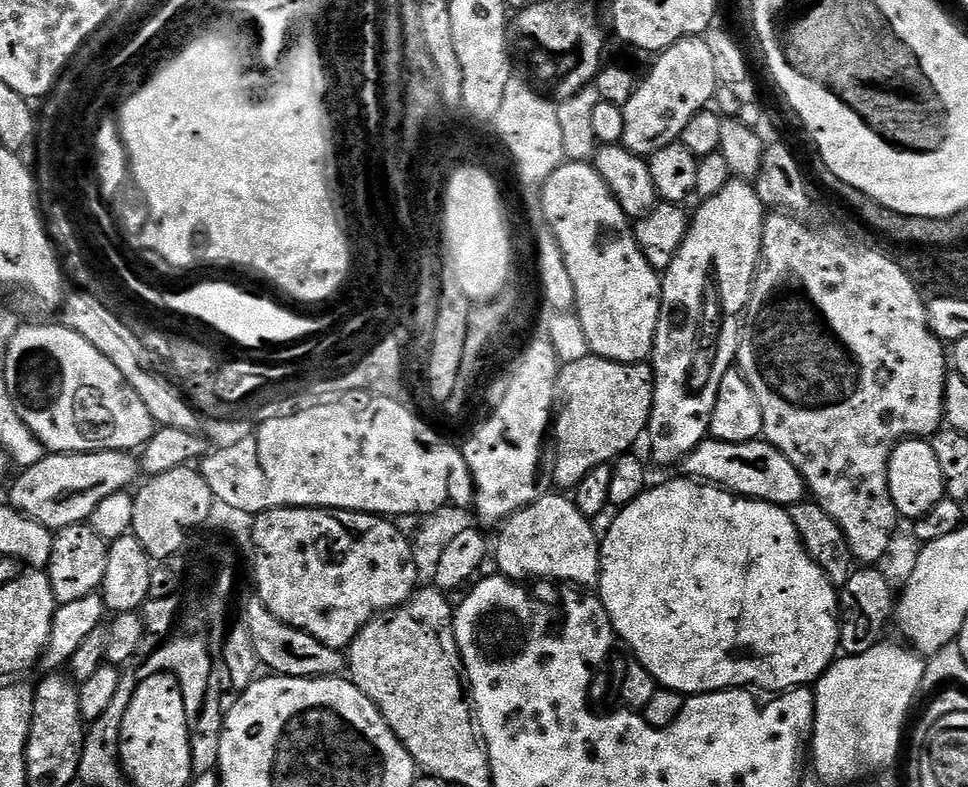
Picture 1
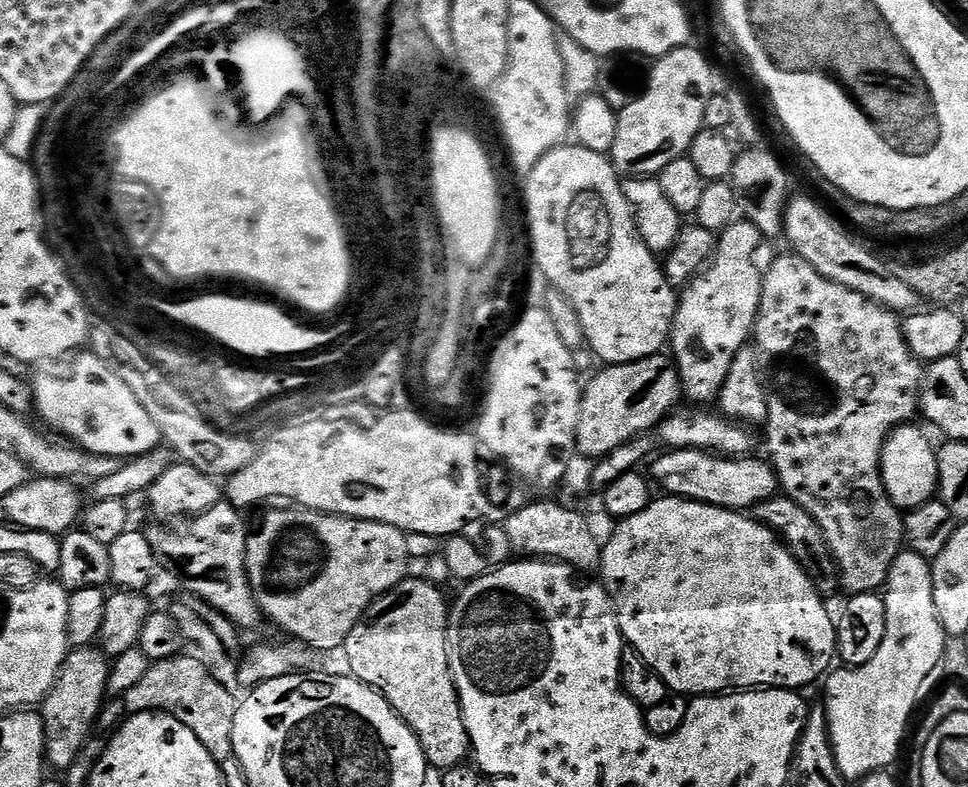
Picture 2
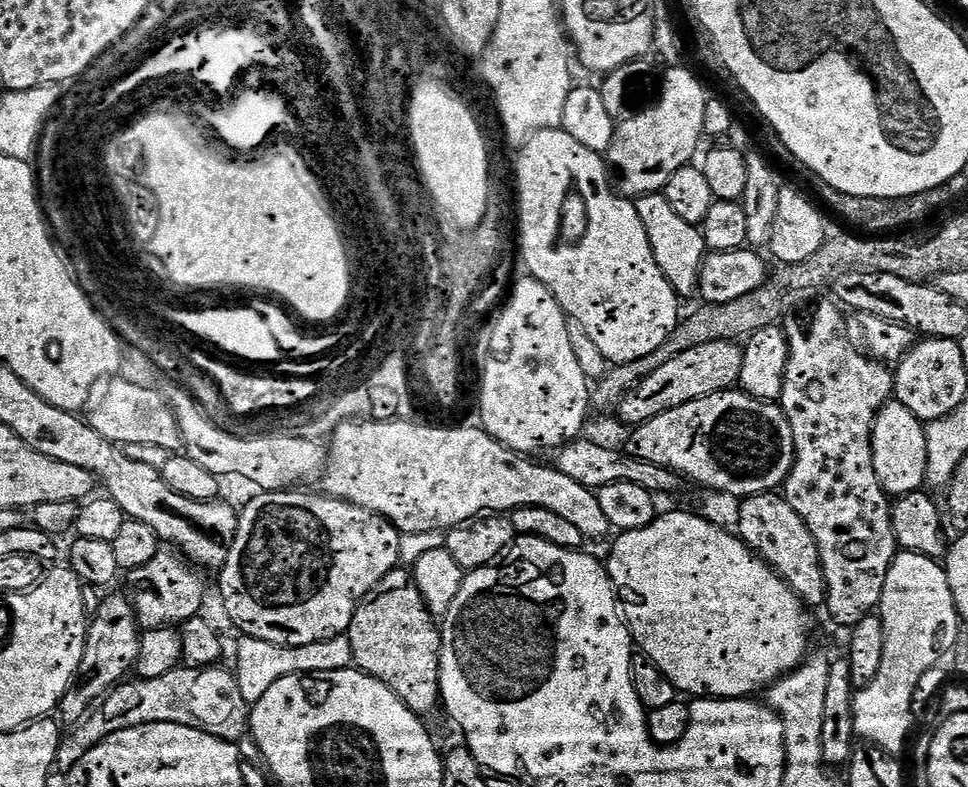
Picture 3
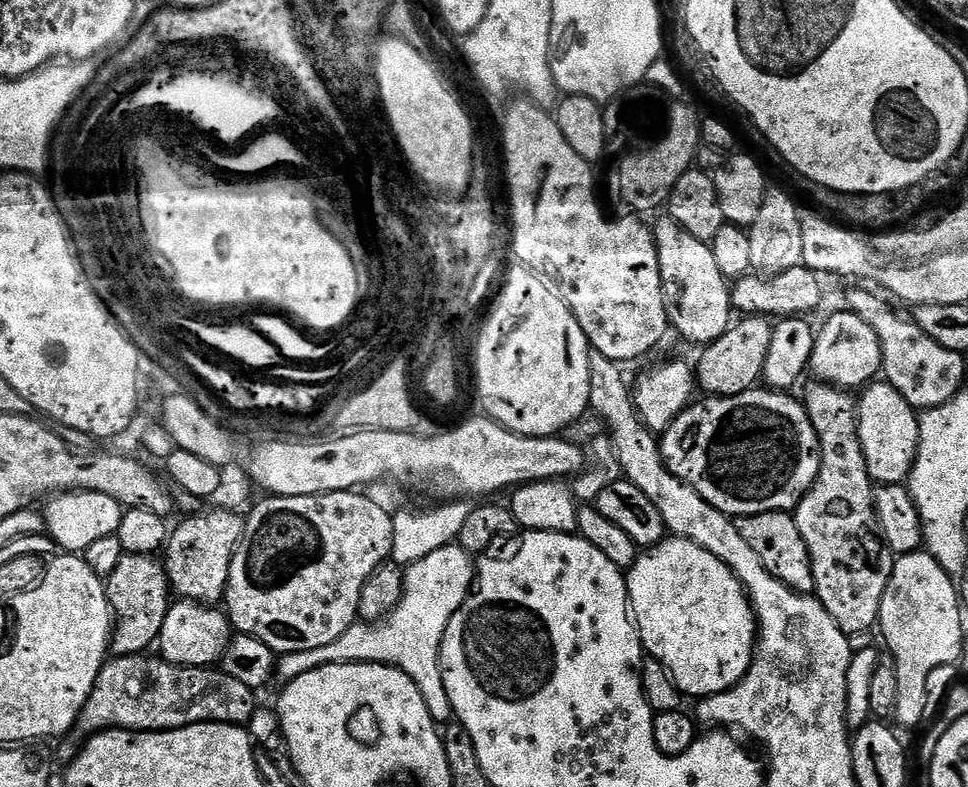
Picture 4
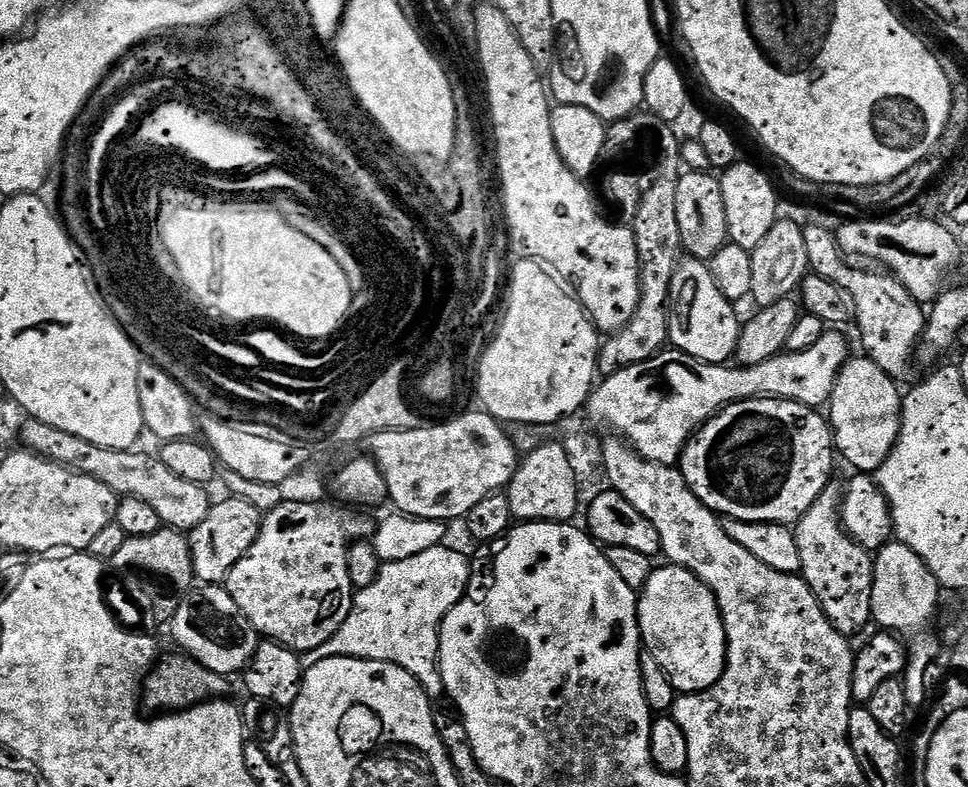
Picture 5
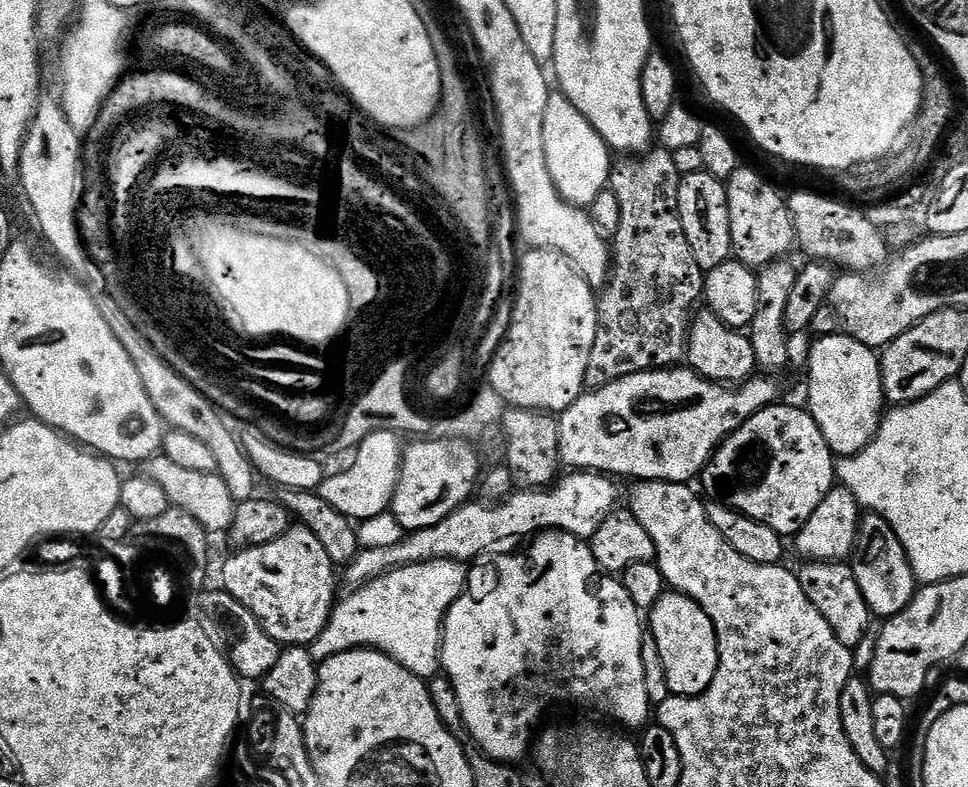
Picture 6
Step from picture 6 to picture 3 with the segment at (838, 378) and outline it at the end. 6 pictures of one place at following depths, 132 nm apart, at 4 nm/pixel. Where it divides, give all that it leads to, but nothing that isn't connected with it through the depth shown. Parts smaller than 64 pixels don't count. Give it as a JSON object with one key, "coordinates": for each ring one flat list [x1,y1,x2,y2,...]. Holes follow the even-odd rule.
{"coordinates":[[889,402,881,408,872,427,872,457,878,482,889,497,905,496,921,491,928,478,926,462,925,421,919,420,906,406]]}

